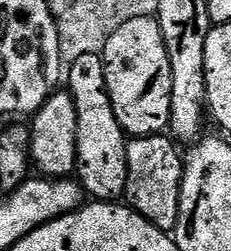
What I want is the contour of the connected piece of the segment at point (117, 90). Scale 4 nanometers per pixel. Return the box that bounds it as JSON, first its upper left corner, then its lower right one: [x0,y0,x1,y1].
[102,17,172,137]

